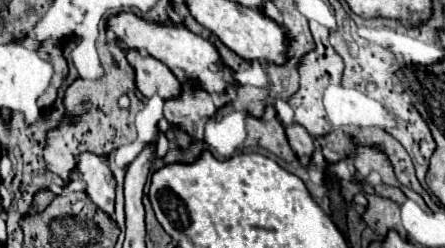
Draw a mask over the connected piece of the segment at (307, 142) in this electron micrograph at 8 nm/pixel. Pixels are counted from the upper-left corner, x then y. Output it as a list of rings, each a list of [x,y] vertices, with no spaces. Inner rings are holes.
[[[285,125],[291,149],[297,153],[299,159],[313,159],[315,155],[315,145],[313,145],[313,137],[303,131],[303,127],[299,125]]]

